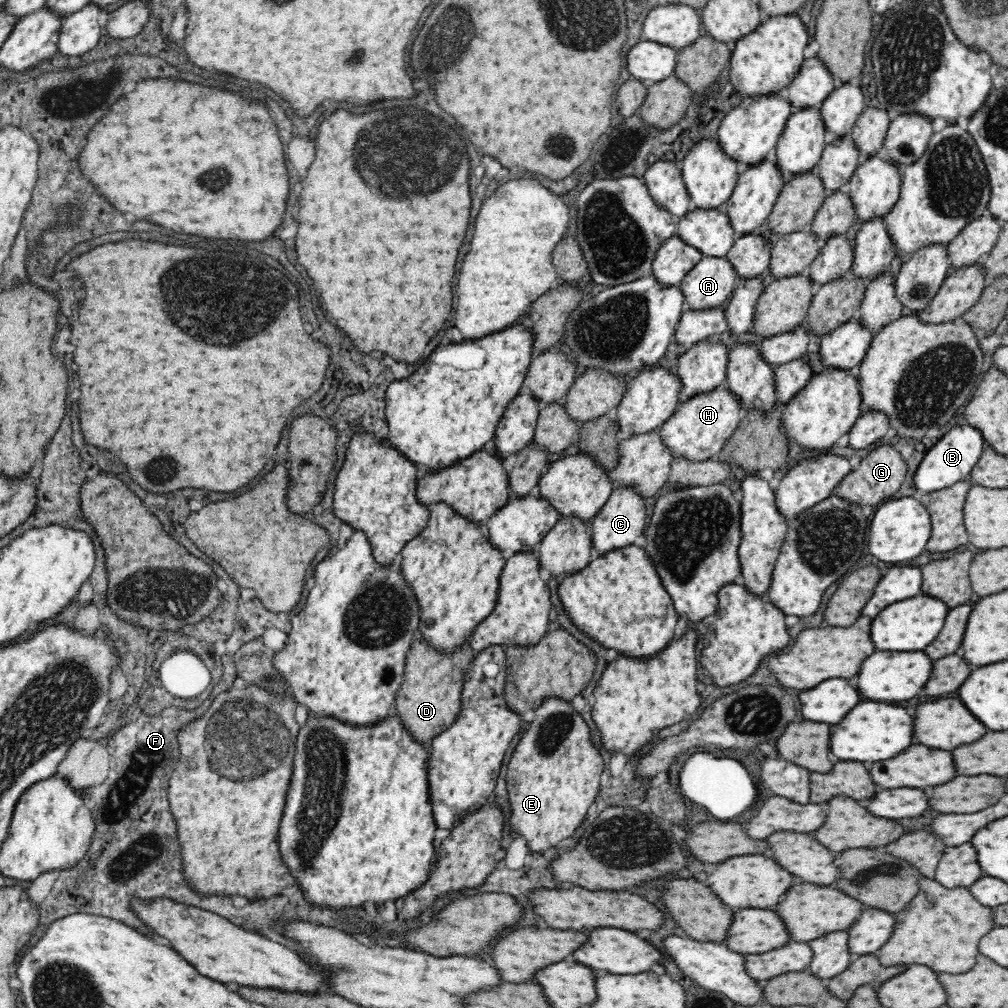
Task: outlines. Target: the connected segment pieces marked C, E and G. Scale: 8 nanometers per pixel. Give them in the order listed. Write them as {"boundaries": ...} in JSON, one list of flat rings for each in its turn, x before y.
{"boundaries":[[[616,487,608,497,601,511,590,522,592,548,596,556,601,557,607,552,618,551,621,548,638,544,642,541,644,526,646,526,645,500,632,487]],[[550,697,536,710,530,728,518,742,505,775,506,790,510,802,509,826,513,834,524,836,529,853,542,854,554,848,558,842,574,835,583,824,588,808,598,797,600,774,604,762,600,752,594,748,590,740,590,728,580,713,576,712,572,703]],[[883,445,869,452,868,456,860,461,859,468,843,478,843,481,835,488,834,494,854,505,874,508,882,500,892,498,893,494,900,490,906,474,907,466,902,455,892,445]]]}

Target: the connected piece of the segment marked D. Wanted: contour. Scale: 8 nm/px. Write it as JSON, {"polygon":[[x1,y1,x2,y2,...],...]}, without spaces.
{"polygon":[[420,637,413,641,405,662,403,682,396,695,393,712,404,723,404,729,417,742,430,746,432,739,454,724,460,712,460,696,464,674,475,654,469,644,451,653,438,653]]}

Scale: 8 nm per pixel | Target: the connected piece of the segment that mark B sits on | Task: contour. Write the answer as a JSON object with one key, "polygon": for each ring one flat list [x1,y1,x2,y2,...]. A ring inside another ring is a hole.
{"polygon":[[968,423,953,426,924,455,914,478,916,488,928,493,951,487,953,484,969,479,969,474,976,466,980,456,982,456,986,445,987,442,978,428,974,428]]}

